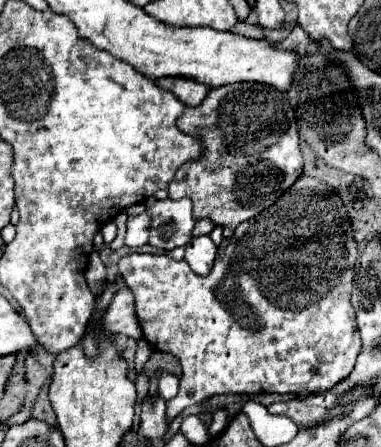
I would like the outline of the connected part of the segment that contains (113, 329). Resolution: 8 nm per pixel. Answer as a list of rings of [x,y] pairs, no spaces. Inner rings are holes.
[[[121,275],[116,277],[115,283],[118,285],[119,290],[113,296],[111,306],[107,308],[103,316],[105,330],[111,336],[127,334],[135,340],[141,340],[143,334],[141,334],[141,328],[139,328],[139,322],[137,322],[137,316],[135,316],[135,296],[126,286]]]

